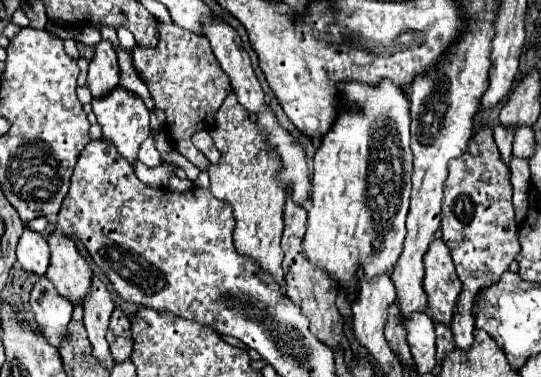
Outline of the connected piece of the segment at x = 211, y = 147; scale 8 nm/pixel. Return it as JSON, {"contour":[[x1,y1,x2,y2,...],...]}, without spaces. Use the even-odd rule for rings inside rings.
{"contour":[[207,130,195,132,193,134,193,144,209,158,211,164,217,164,221,160,221,156,219,156,219,152,217,152,217,148,215,148,215,144,213,144,213,140,211,140,211,136,209,136]]}

